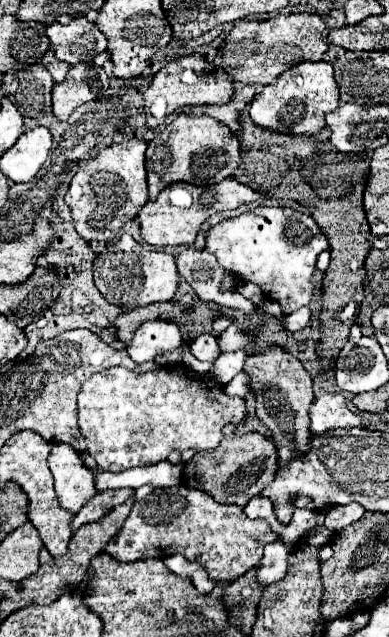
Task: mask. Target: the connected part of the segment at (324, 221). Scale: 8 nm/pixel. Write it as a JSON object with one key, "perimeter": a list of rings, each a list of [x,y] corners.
{"perimeter":[[[247,112],[241,114],[241,120],[243,128],[237,132],[237,138],[241,140],[241,164],[233,172],[233,178],[277,200],[291,198],[305,204],[329,240],[331,264],[323,282],[323,312],[319,318],[321,340],[317,346],[323,368],[329,368],[339,354],[335,350],[341,350],[347,344],[349,328],[355,322],[355,316],[339,322],[335,320],[335,314],[339,314],[349,300],[355,298],[355,302],[361,302],[363,298],[365,258],[371,250],[371,228],[363,212],[363,190],[369,178],[369,156],[343,154],[335,150],[329,140],[319,140],[319,136],[289,138],[287,134],[261,130],[259,126],[253,126]]]}

